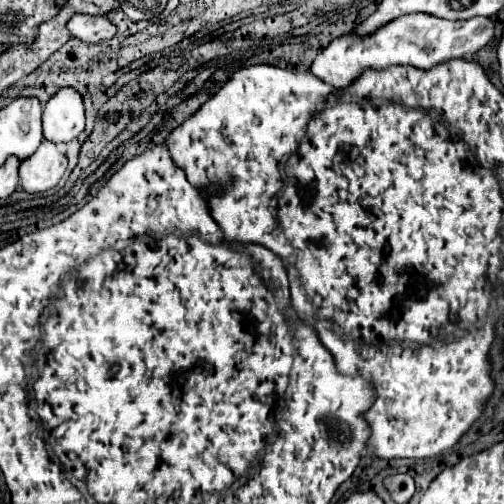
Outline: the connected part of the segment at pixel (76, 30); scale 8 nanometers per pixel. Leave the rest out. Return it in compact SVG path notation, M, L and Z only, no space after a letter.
M76 13L70 21L68 21L68 31L82 39L82 41L90 41L90 43L102 43L110 37L114 37L116 27L104 17L104 15L86 15L86 13Z

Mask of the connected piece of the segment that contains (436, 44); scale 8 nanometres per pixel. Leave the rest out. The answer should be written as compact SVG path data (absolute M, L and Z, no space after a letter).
M428 13L402 15L388 25L382 25L368 37L358 37L356 31L336 37L318 57L314 59L310 71L316 77L330 83L336 89L344 89L354 81L364 69L390 67L390 65L414 65L420 69L430 69L442 61L472 57L494 37L494 23L488 17L474 17L464 21L448 21Z

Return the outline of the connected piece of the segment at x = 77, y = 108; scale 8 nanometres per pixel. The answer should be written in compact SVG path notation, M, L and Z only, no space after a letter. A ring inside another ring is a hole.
M74 87L60 89L44 107L44 137L54 143L68 143L84 131L84 101Z

